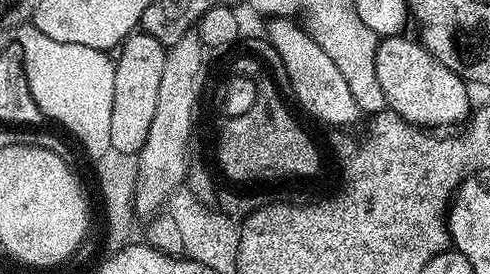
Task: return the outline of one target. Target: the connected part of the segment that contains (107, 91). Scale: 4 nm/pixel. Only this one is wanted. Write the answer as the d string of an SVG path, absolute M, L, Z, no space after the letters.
M55 42L52 44L52 64L48 64L48 72L52 72L52 76L36 80L36 92L40 92L37 105L44 104L42 108L48 108L44 116L49 121L57 120L69 132L67 135L84 147L92 162L112 150L110 118L114 110L115 69L113 57L107 51L70 42Z

